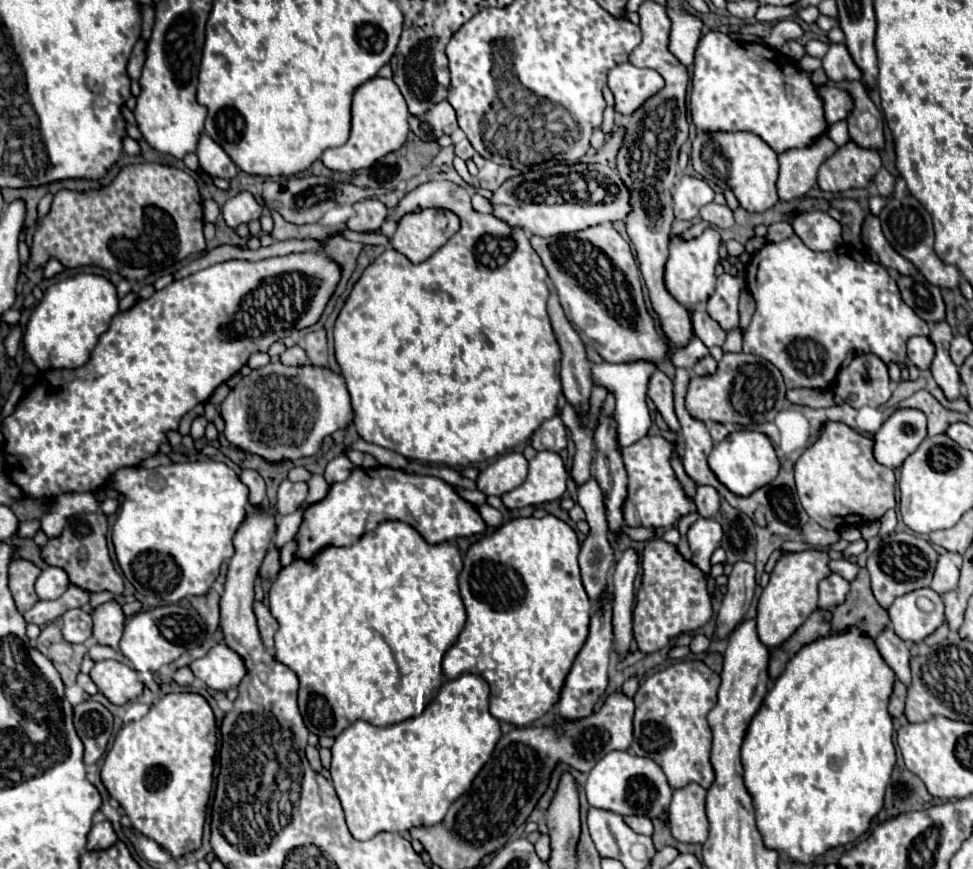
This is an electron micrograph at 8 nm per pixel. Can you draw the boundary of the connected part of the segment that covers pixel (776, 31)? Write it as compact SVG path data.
M786 19L786 21L774 23L772 29L770 29L770 33L768 33L762 41L764 41L764 45L768 45L770 49L780 51L780 47L782 47L784 43L788 43L788 41L792 41L792 39L798 39L802 33L804 33L804 31L802 31L802 27L800 27L796 21Z

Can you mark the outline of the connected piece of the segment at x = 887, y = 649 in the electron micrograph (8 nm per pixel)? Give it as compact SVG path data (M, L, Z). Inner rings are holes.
M886 627L876 639L876 649L880 651L882 659L888 663L888 667L896 673L898 679L902 679L904 685L910 685L910 651L908 651L908 643L902 641L892 627Z

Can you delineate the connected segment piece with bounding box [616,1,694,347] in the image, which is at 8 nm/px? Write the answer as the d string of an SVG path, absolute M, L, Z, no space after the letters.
M644 1L638 9L642 43L630 53L630 63L636 67L648 67L658 71L664 77L664 87L646 103L636 109L624 129L622 145L616 155L616 171L630 191L630 213L626 215L626 231L632 239L632 245L638 255L640 271L644 275L646 287L650 291L650 301L654 311L660 315L662 329L674 345L684 347L692 339L692 323L686 307L676 299L670 299L662 283L662 267L666 265L670 227L674 221L672 209L672 189L676 183L676 163L678 149L688 139L688 121L686 121L686 87L688 87L688 69L668 51L670 41L670 17L664 7L654 1Z

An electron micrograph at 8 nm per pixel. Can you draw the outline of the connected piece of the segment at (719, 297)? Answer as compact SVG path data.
M738 271L738 275L722 273L718 277L716 293L708 299L708 313L724 327L724 331L730 331L738 325L738 297L744 289L744 273Z

